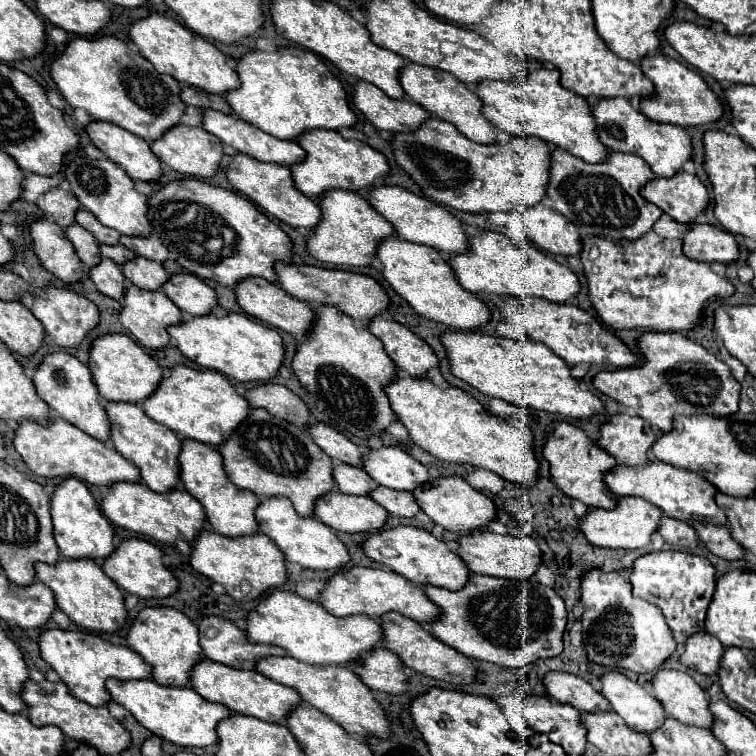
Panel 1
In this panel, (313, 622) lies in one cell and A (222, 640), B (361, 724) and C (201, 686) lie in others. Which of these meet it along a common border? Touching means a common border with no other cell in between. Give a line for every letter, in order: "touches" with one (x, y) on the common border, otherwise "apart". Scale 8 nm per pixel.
A: touches (264, 643)
B: touches (314, 664)
C: apart

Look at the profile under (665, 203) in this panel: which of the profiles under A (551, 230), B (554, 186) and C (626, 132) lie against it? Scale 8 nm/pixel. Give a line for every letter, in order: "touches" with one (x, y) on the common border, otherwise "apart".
A: apart
B: touches (646, 198)
C: touches (668, 176)

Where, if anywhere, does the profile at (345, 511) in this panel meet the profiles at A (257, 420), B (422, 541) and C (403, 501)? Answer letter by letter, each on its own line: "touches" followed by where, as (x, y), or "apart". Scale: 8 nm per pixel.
A: touches (320, 496)
B: touches (374, 531)
C: touches (379, 504)

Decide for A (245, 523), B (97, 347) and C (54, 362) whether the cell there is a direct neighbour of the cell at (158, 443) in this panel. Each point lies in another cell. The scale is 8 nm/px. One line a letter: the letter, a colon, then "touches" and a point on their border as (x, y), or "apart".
A: touches (178, 463)
B: touches (122, 400)
C: touches (108, 421)

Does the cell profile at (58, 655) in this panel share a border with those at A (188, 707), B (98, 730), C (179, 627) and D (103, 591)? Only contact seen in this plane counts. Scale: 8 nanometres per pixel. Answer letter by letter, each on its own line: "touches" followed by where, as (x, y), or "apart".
A: touches (120, 679)
B: touches (79, 698)
C: touches (142, 659)
D: touches (90, 631)

